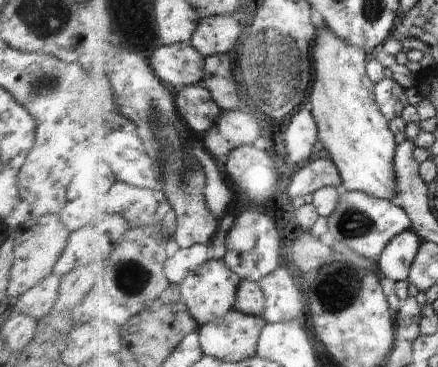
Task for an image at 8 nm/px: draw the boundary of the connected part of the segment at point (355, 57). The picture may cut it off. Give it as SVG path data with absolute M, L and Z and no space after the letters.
M326 26L320 27L320 44L316 46L316 72L318 84L312 92L312 112L319 123L319 136L324 142L325 153L329 155L338 166L343 177L343 188L347 191L362 192L370 197L394 200L397 196L397 175L395 159L399 151L396 134L390 128L388 118L378 105L375 89L376 83L368 73L369 57L366 52L352 47L339 36L333 34Z

